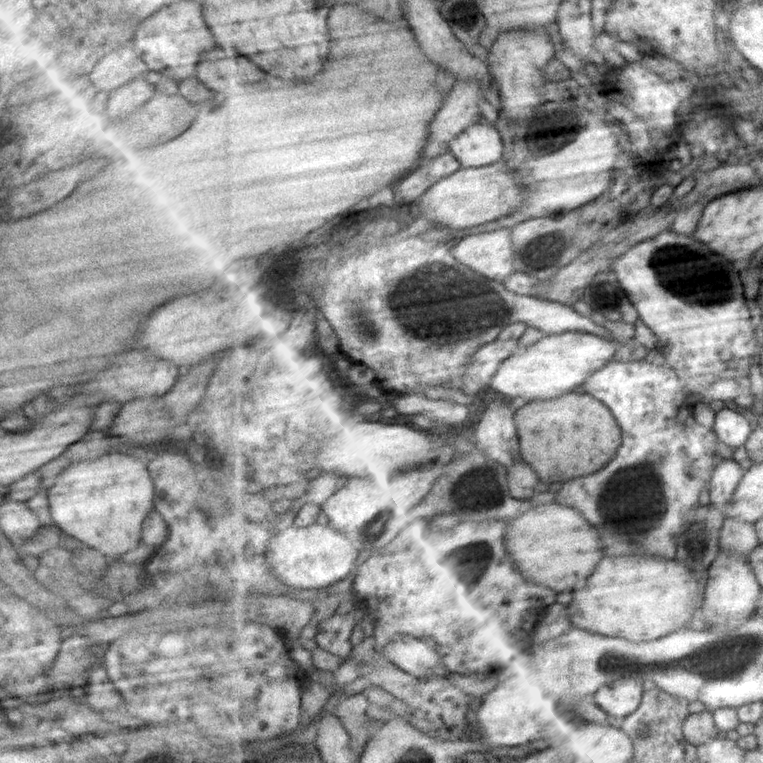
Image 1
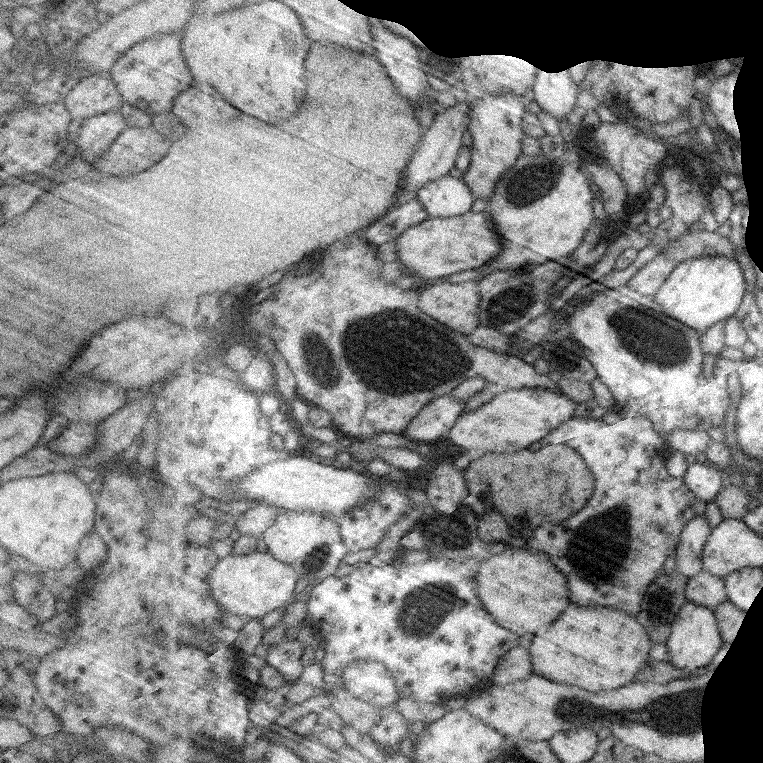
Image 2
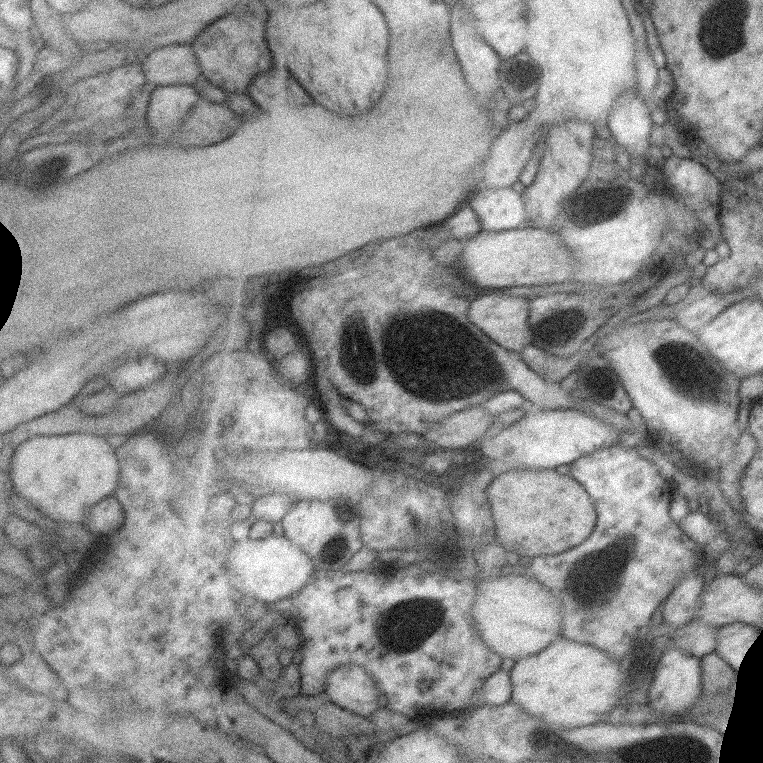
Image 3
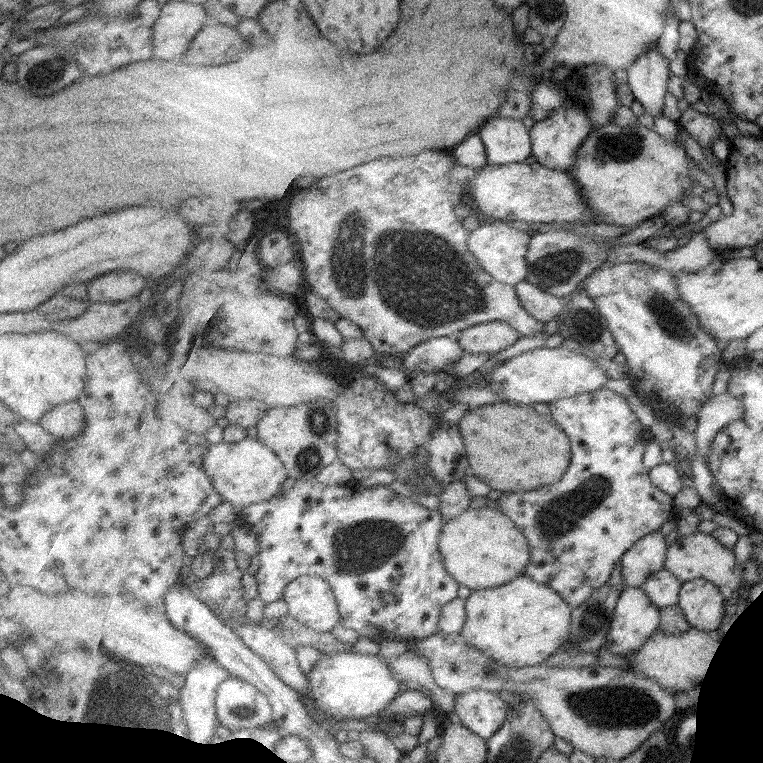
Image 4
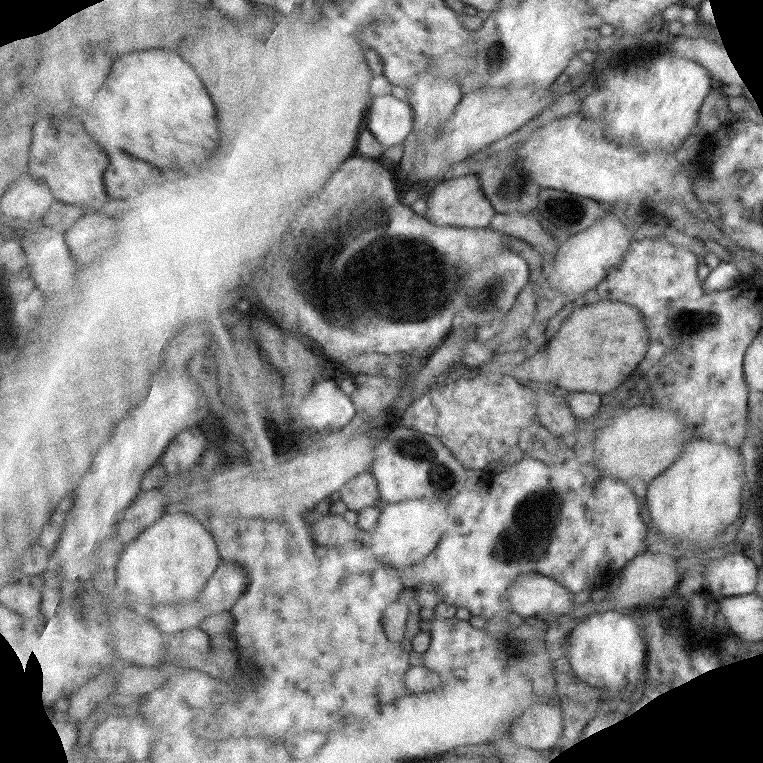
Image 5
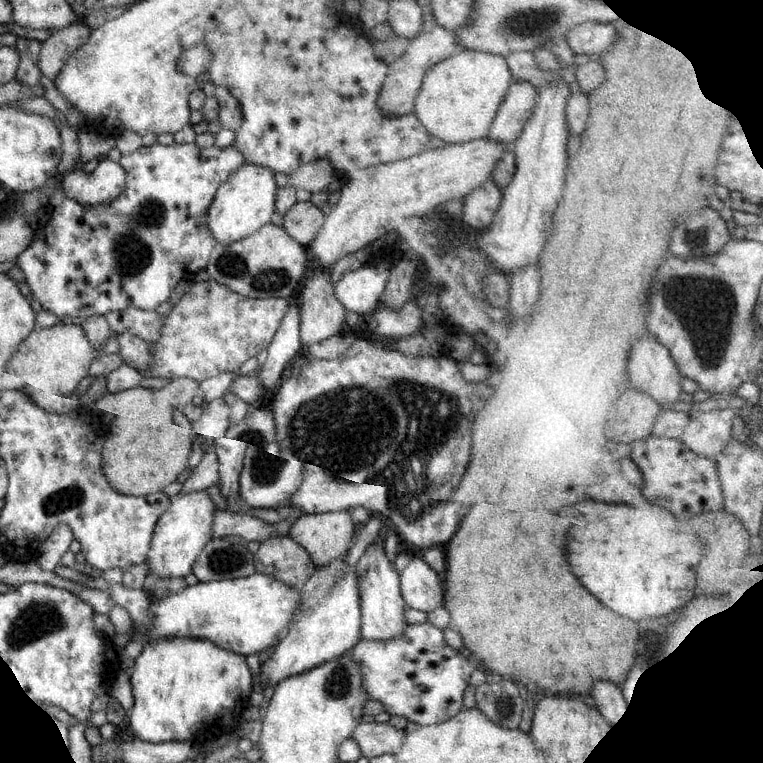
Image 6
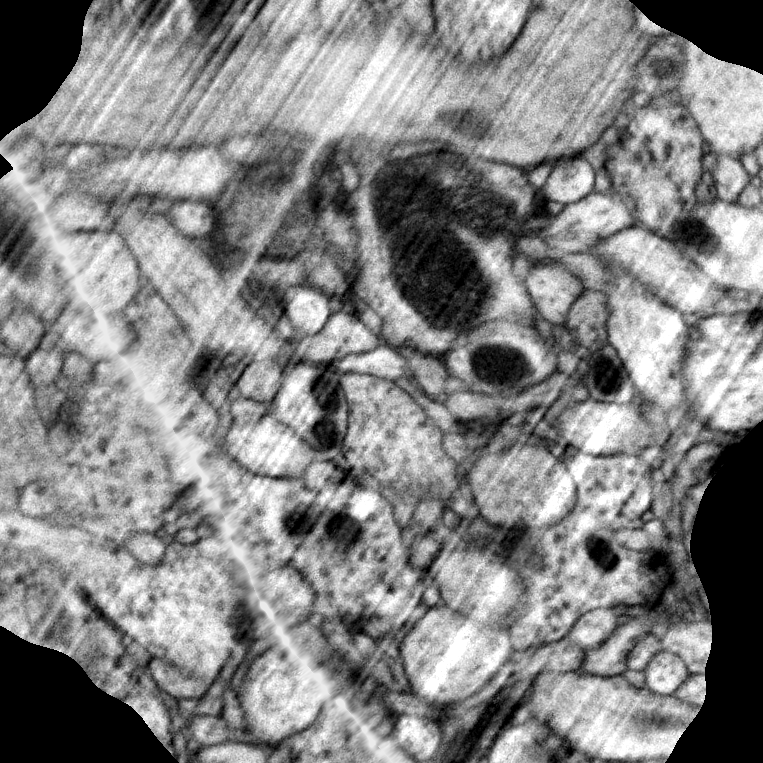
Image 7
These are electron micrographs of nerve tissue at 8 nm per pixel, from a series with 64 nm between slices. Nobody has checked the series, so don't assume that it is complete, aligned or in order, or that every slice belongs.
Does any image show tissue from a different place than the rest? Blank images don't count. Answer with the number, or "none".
none

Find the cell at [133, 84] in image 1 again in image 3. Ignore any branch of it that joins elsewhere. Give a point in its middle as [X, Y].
[166, 106]

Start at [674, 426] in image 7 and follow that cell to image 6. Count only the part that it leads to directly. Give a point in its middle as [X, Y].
[135, 603]

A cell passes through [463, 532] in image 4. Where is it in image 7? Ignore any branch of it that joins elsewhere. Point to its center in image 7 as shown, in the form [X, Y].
[483, 588]

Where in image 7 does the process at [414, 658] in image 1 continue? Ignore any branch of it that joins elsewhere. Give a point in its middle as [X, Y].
[293, 595]

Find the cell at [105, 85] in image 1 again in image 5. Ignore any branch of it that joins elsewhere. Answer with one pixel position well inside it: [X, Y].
[26, 200]

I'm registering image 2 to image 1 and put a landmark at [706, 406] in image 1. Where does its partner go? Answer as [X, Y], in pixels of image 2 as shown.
[679, 460]

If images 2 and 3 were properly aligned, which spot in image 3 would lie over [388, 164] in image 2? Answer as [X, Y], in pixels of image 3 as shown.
[453, 169]

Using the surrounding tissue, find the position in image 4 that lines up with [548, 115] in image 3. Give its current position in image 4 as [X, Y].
[567, 54]

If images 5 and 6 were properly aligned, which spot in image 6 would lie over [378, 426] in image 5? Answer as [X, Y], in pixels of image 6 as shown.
[308, 290]

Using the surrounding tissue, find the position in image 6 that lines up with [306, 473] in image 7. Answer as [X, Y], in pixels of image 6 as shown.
[202, 238]

